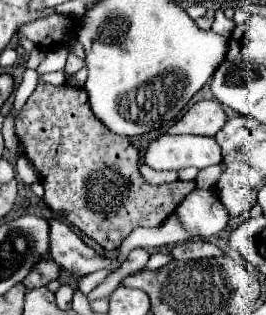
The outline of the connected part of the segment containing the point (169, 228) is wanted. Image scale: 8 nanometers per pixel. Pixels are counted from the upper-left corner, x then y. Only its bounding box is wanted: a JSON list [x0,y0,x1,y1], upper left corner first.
[118,215,192,261]

